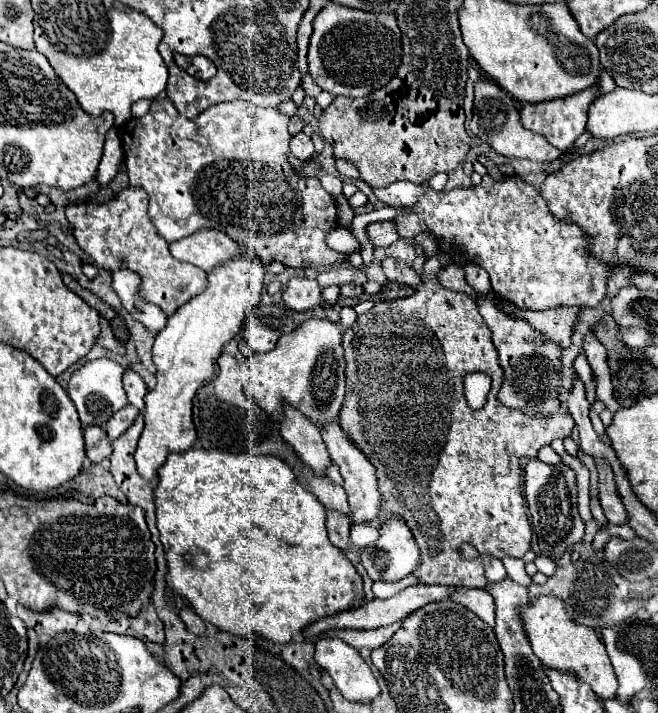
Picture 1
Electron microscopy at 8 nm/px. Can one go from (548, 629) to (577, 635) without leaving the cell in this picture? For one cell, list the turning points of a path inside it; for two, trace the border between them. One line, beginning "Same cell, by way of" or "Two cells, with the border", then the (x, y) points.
Same cell, by way of (550, 623)

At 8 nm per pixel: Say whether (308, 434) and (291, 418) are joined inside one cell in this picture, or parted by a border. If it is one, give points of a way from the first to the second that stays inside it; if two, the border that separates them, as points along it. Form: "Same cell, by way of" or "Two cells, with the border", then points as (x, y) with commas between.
Same cell, by way of (299, 425)

